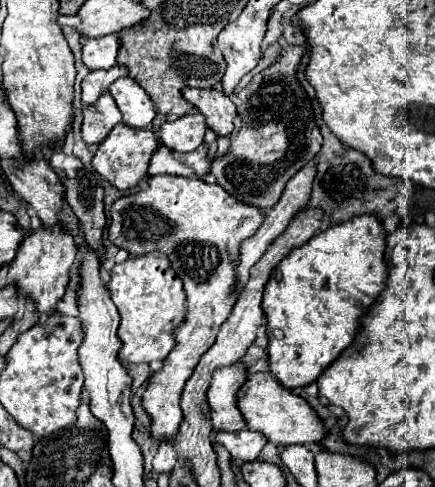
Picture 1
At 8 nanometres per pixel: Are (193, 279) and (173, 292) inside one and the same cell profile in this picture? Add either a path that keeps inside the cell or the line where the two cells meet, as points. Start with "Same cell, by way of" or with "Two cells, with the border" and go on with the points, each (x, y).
Two cells, with the border (163, 252), (168, 257), (172, 270), (177, 272), (179, 279), (183, 282), (186, 293), (186, 317), (184, 318), (184, 323), (180, 324), (172, 332)

